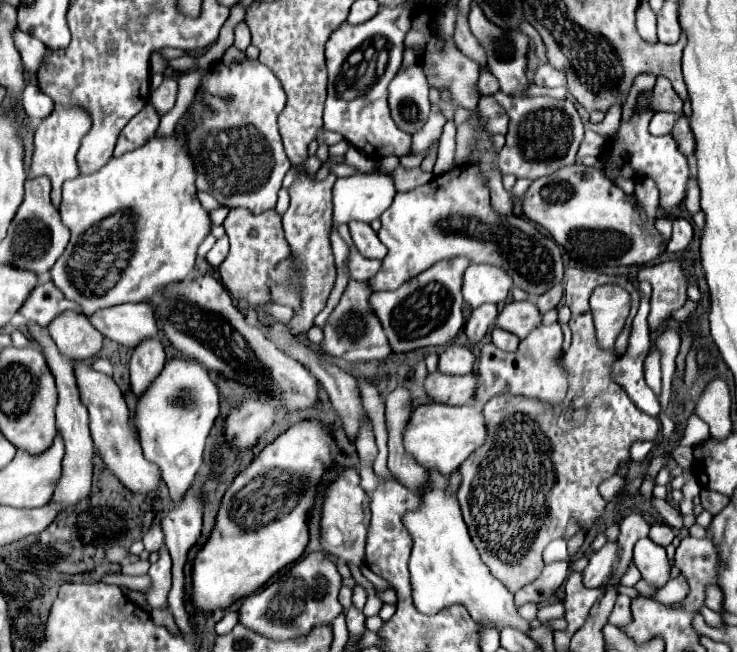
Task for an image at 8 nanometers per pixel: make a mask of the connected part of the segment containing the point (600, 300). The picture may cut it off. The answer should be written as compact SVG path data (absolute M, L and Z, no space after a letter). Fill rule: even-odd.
M604 284L589 300L596 338L602 348L612 348L630 314L630 294L622 286Z

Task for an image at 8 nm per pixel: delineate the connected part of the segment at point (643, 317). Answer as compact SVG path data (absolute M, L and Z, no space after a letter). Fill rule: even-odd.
M640 282L640 290L644 294L642 302L640 302L640 310L634 318L634 324L632 324L632 336L630 336L630 344L624 356L620 360L616 360L616 364L612 366L612 376L616 376L616 382L622 384L622 388L626 390L626 394L630 396L630 400L646 414L650 416L658 416L662 406L656 398L656 394L648 388L646 380L644 380L644 358L648 356L650 352L650 346L652 346L652 340L650 340L650 328L648 328L648 312L650 312L650 284L648 282Z

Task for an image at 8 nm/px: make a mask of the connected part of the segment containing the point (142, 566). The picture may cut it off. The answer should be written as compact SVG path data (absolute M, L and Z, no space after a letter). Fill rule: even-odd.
M138 560L138 562L128 562L122 566L122 574L128 574L128 576L142 576L146 574L150 568L150 562L148 560Z

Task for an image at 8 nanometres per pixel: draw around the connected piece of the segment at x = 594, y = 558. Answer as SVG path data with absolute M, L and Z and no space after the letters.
M606 542L598 552L590 556L590 564L584 570L584 586L598 588L606 584L612 576L614 564L618 560L618 542Z

